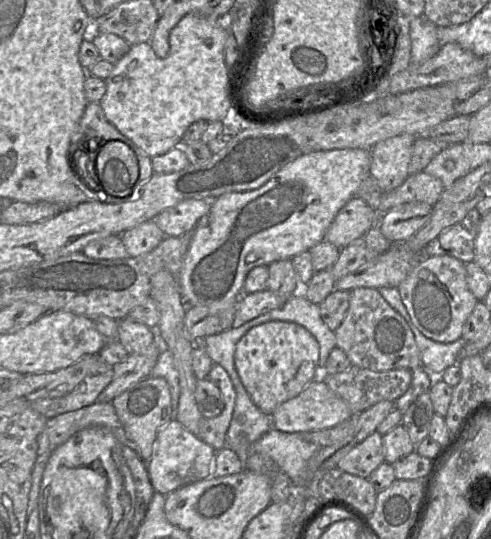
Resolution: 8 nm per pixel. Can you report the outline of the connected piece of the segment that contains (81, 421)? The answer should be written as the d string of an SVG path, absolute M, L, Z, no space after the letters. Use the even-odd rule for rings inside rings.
M95 402L92 405L80 408L75 411L66 412L47 420L45 428L38 436L38 450L37 458L32 471L32 485L29 493L29 502L27 509L27 518L36 507L37 500L39 499L40 486L42 481L43 471L46 467L49 457L52 452L61 444L66 442L71 436L76 434L82 429L89 427L101 427L113 429L122 427L121 422L116 414L112 403Z

